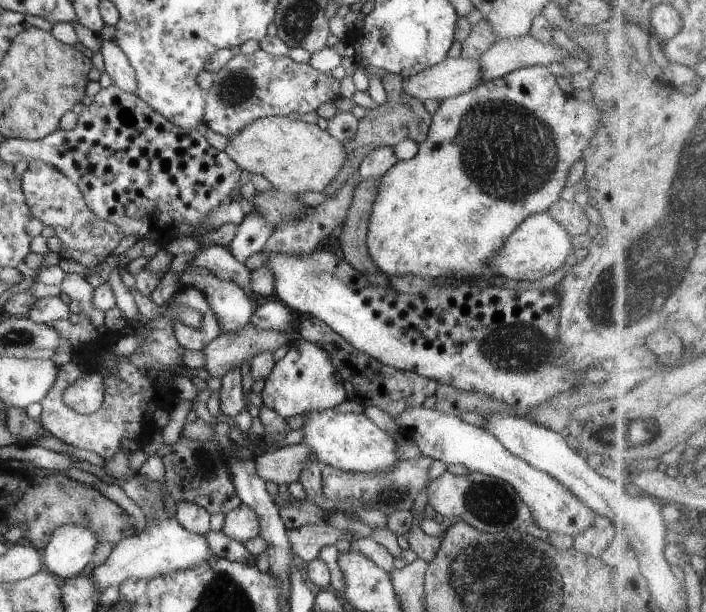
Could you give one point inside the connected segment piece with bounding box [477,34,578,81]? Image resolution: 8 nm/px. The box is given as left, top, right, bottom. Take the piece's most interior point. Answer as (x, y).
(509, 54)

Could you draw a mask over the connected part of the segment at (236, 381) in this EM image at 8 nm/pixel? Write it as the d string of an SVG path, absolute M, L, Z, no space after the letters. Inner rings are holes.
M232 368L224 374L218 392L222 414L234 418L244 408L247 408L244 402L243 376L240 368Z

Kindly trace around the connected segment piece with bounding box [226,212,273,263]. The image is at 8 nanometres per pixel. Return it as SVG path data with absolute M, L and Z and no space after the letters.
M256 212L245 215L238 229L238 235L226 247L241 263L256 252L265 251L266 242L273 232L272 224Z

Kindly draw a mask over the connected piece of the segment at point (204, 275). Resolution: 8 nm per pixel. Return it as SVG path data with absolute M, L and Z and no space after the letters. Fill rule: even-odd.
M186 268L179 274L178 284L180 288L198 288L207 296L208 304L220 324L220 334L236 334L254 314L255 306L244 288L232 281L220 280L205 268Z

